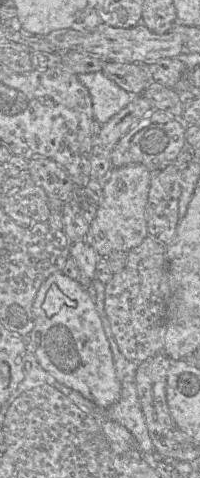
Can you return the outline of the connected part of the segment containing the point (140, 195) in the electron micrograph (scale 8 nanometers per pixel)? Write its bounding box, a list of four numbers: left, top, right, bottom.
[91,164,150,257]

